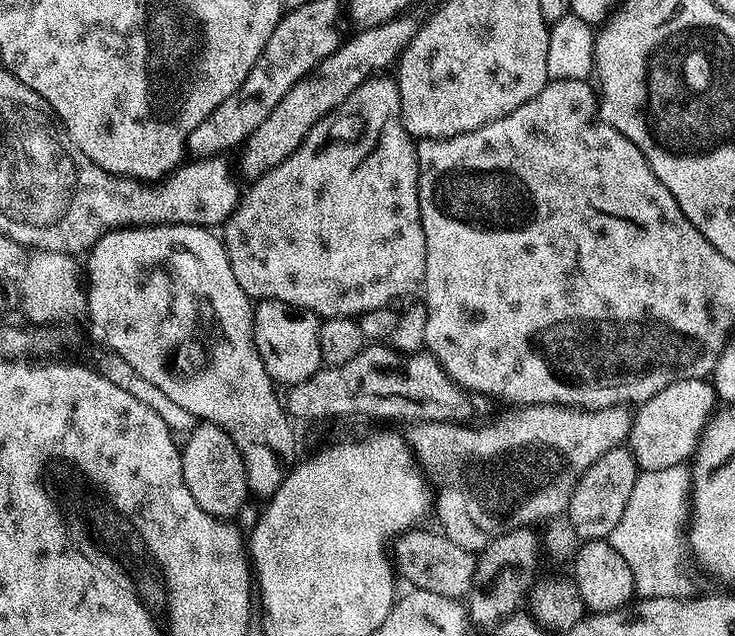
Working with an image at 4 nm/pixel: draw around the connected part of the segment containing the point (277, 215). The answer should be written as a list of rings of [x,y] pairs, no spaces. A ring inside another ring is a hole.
[[[377,74],[362,82],[346,102],[338,105],[333,112],[326,114],[312,127],[310,134],[274,170],[270,170],[262,178],[251,181],[246,191],[241,195],[236,209],[228,216],[222,225],[222,239],[224,249],[230,258],[230,270],[234,270],[234,278],[238,278],[238,286],[253,301],[277,300],[286,302],[290,306],[298,306],[310,310],[321,318],[329,316],[347,316],[359,318],[365,312],[389,307],[399,296],[412,292],[421,287],[424,282],[426,270],[426,234],[422,230],[422,218],[420,217],[420,203],[418,202],[418,162],[416,161],[416,144],[413,137],[400,121],[400,95],[395,79],[387,75]]]

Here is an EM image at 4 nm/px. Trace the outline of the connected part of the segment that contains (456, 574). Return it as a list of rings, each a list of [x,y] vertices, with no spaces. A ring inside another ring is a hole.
[[[416,526],[400,533],[394,540],[394,568],[409,580],[412,588],[430,590],[451,600],[467,597],[472,591],[472,579],[476,573],[476,556],[462,546],[450,542],[450,538],[439,531],[423,532]]]

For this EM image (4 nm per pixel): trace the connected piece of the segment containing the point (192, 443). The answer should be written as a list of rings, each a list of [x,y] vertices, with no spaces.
[[[203,422],[197,423],[196,429],[187,433],[185,440],[188,441],[182,444],[180,457],[186,490],[194,494],[194,502],[198,502],[198,506],[202,506],[206,514],[227,521],[236,518],[244,504],[250,500],[248,479],[238,446],[234,446],[226,430]]]

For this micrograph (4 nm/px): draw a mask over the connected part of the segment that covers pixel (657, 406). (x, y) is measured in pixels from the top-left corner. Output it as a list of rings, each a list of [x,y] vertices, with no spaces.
[[[686,378],[682,382],[670,382],[666,390],[658,390],[654,398],[639,405],[635,409],[626,441],[637,469],[640,472],[666,470],[667,467],[691,461],[717,404],[716,390],[707,379]]]

